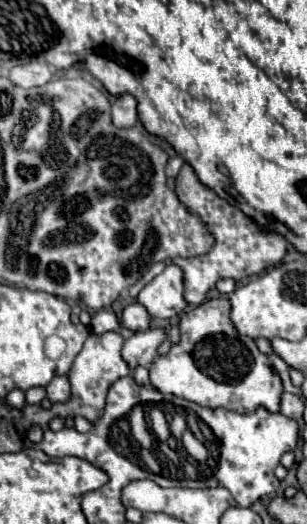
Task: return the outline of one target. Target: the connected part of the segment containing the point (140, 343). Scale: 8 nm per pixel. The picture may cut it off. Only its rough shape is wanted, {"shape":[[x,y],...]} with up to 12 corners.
{"shape":[[164,329],[134,333],[124,341],[122,357],[130,371],[148,367]]}

